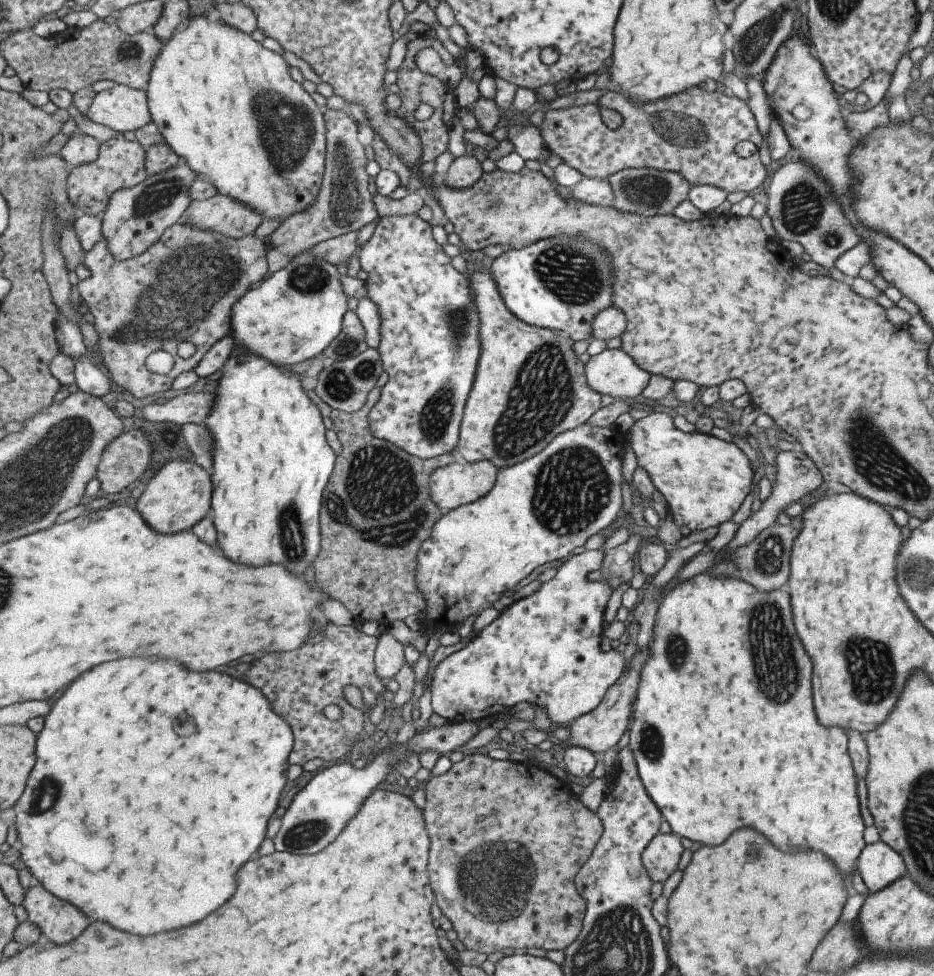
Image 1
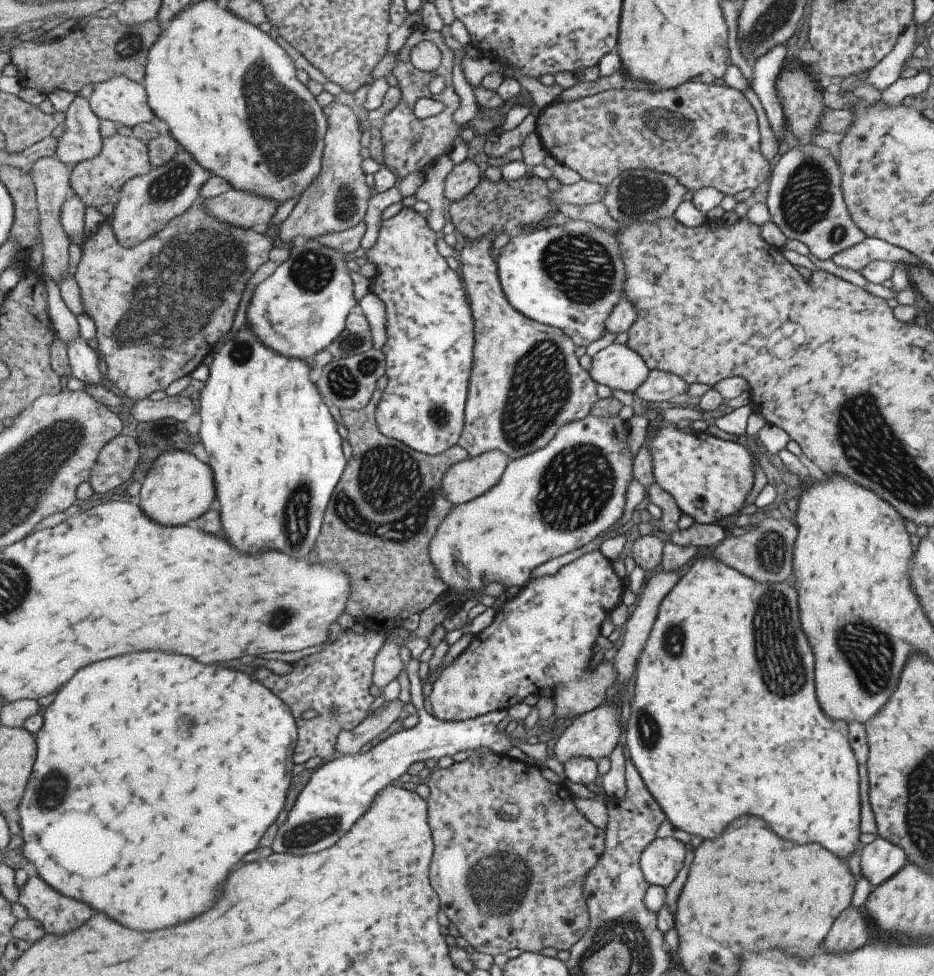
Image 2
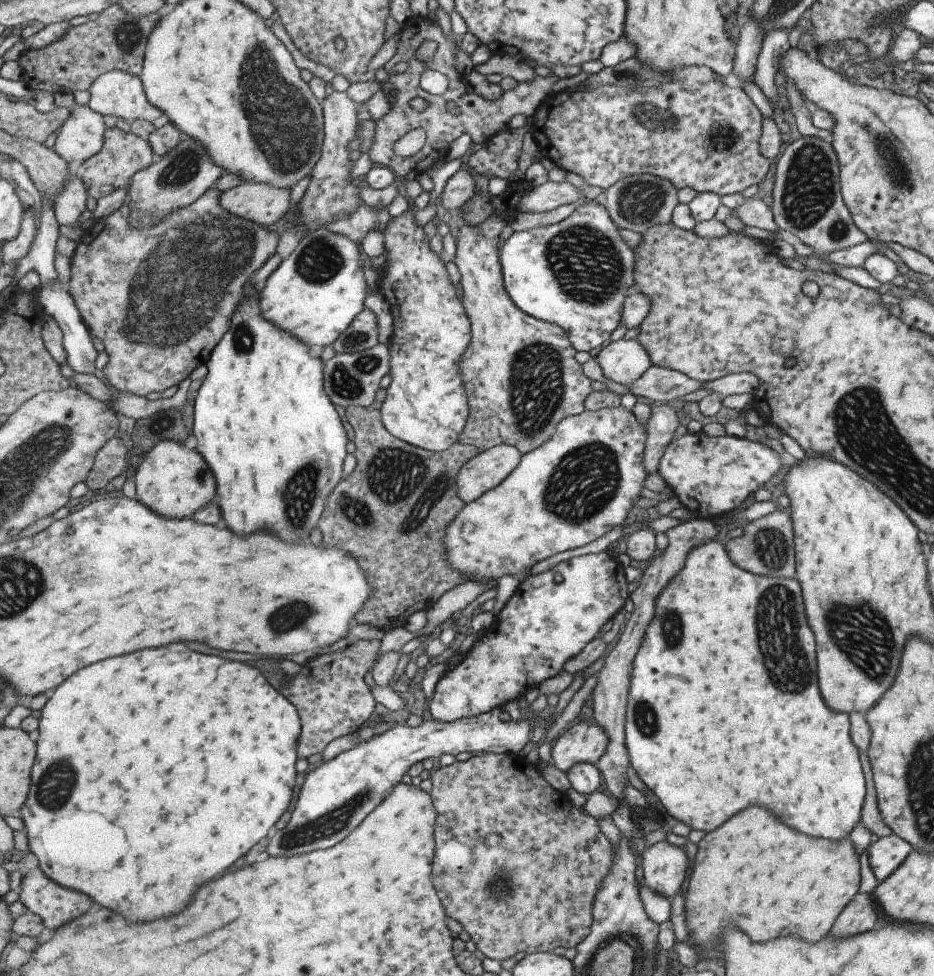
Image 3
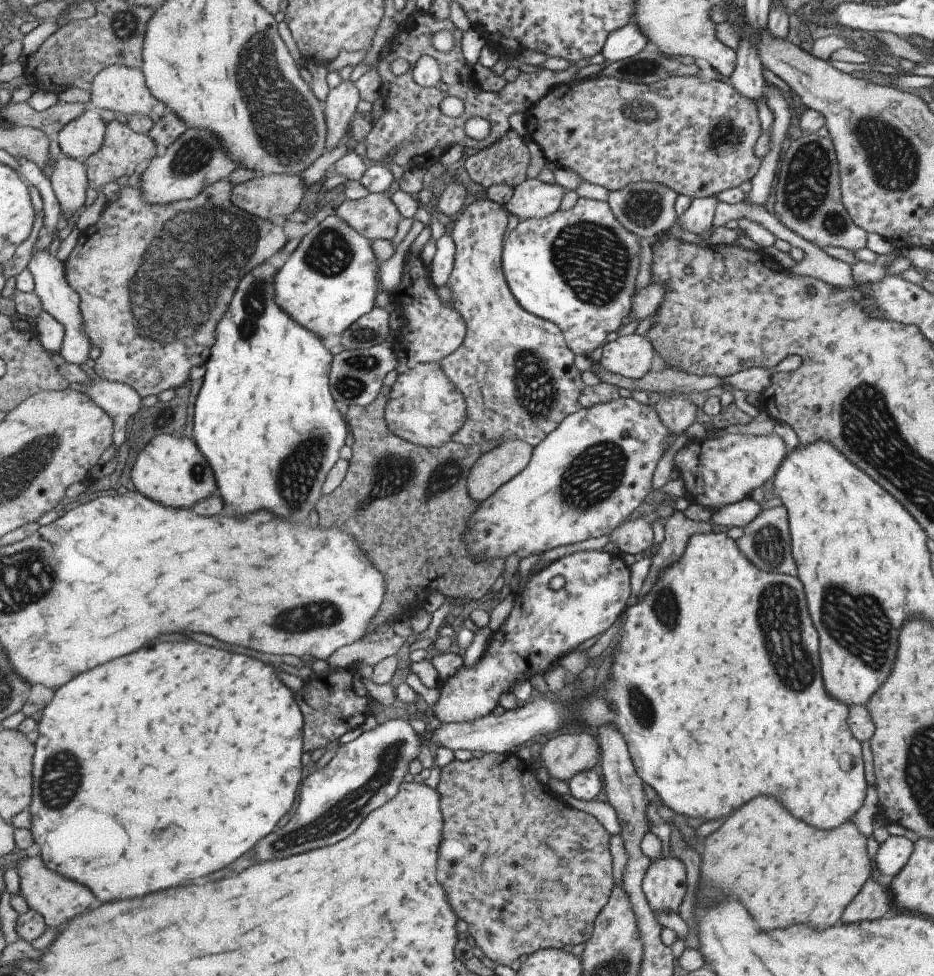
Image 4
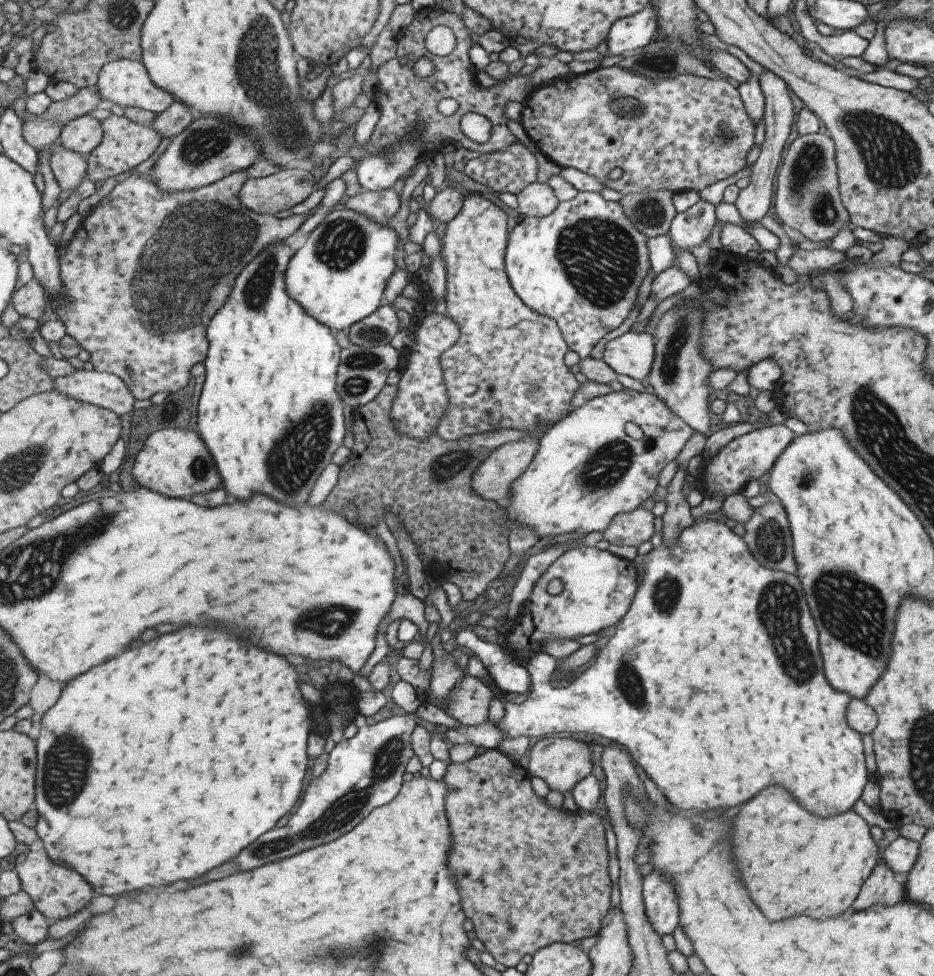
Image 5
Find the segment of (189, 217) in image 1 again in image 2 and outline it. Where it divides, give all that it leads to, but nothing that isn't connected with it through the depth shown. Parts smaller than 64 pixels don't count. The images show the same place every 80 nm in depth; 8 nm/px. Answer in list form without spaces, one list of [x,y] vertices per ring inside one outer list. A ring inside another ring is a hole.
[[[237,188],[203,201],[209,216],[213,214],[217,220],[225,220],[237,228],[251,228],[259,233],[267,232],[269,220],[281,205],[281,202]]]

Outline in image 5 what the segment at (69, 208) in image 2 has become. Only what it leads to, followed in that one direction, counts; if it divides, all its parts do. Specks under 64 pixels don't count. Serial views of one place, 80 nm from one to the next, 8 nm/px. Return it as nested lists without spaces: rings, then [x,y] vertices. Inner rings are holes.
[[[57,143],[50,147],[53,151],[49,164],[53,170],[54,178],[61,190],[67,193],[75,192],[83,180],[88,176],[87,156],[75,151],[67,150]]]

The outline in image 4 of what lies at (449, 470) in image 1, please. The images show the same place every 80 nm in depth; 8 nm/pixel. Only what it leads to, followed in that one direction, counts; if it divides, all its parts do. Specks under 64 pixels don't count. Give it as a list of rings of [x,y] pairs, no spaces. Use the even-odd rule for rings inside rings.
[[[520,440],[505,441],[479,457],[470,473],[467,474],[467,494],[469,494],[469,498],[479,503],[494,495],[499,487],[503,487],[505,483],[508,483],[514,476],[528,467],[532,448],[529,444]]]

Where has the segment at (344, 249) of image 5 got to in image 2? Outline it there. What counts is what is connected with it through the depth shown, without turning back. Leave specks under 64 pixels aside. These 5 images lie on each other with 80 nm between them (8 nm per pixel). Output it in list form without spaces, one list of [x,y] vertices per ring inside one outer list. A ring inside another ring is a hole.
[[[299,236],[289,258],[254,290],[246,310],[246,324],[275,352],[311,361],[317,352],[327,350],[340,339],[352,312],[358,308],[355,281],[351,278],[354,270],[348,255],[323,246],[321,237]]]

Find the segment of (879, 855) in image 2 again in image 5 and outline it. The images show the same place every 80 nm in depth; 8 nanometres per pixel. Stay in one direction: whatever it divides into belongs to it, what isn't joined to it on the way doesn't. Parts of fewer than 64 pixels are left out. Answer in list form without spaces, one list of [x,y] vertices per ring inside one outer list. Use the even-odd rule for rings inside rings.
[[[899,836],[885,846],[880,855],[880,862],[887,865],[897,876],[904,877],[913,866],[917,849],[917,841]]]

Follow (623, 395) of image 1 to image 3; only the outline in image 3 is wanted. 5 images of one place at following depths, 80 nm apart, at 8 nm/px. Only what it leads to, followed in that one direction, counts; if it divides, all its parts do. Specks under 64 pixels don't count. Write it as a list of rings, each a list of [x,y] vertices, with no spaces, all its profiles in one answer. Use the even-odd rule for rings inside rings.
[[[636,339],[616,340],[603,345],[596,354],[601,374],[613,382],[631,384],[635,382],[647,368],[651,360],[647,350]]]

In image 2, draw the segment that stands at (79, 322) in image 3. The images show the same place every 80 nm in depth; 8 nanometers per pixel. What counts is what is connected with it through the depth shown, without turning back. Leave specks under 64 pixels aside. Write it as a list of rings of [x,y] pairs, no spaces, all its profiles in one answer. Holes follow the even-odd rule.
[[[79,335],[67,342],[67,348],[73,375],[84,384],[102,384],[104,376],[99,370],[99,354],[87,344],[87,340]]]

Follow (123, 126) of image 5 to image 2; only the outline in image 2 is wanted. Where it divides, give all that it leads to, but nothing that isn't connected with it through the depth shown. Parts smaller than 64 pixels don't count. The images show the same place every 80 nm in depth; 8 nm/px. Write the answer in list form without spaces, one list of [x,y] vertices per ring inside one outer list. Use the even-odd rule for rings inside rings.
[[[116,133],[114,136],[104,138],[104,142],[100,156],[74,166],[71,174],[72,191],[77,192],[83,204],[89,208],[92,206],[98,209],[105,204],[116,203],[120,199],[121,190],[125,188],[125,184],[137,176],[150,174],[154,168],[149,146],[143,140],[133,135],[121,136]]]

